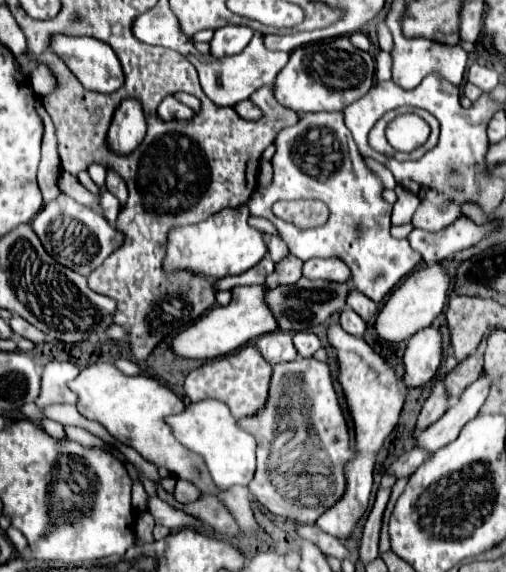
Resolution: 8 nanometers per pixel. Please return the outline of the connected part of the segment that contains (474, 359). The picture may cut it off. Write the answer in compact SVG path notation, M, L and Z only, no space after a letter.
M485 341L479 345L479 349L469 355L467 359L463 359L455 369L451 369L445 377L447 383L447 391L451 395L451 403L459 401L461 393L483 373L483 351L485 351Z

